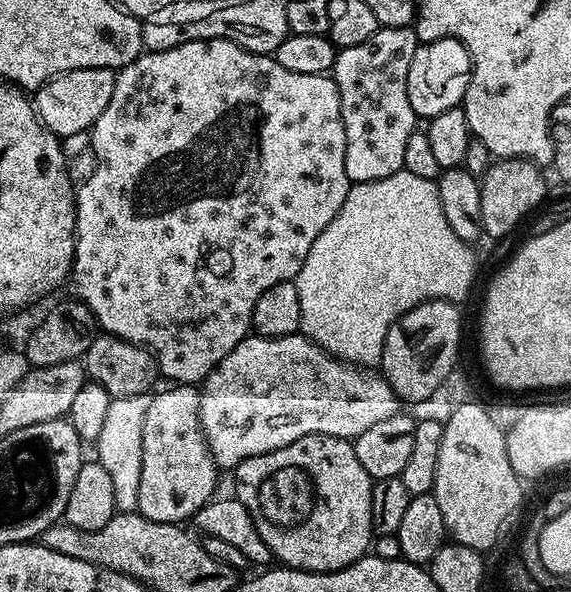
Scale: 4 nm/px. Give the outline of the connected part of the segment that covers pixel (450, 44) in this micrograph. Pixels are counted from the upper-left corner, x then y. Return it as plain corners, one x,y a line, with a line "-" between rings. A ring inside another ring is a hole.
444,37
438,41
426,41
418,44
415,59
411,59
411,71
407,71
407,99
411,99
411,107
418,118
430,119
441,112
460,106
465,99
469,86
469,76
473,73
473,60
469,57
467,47
454,37

